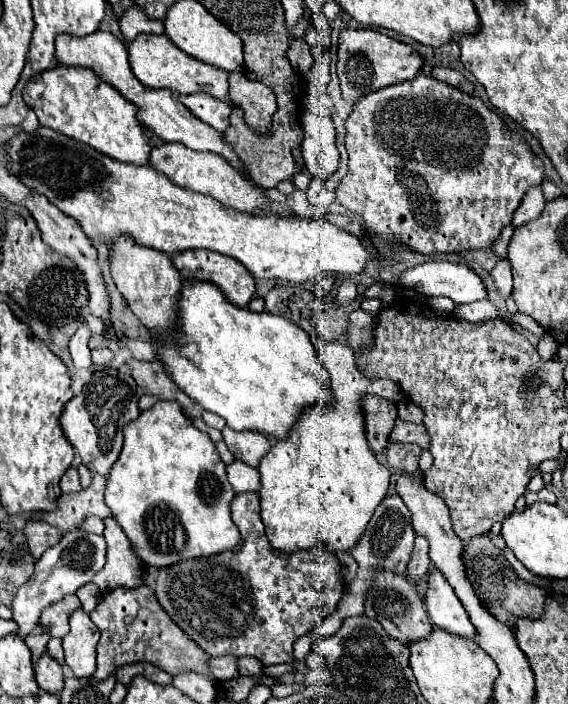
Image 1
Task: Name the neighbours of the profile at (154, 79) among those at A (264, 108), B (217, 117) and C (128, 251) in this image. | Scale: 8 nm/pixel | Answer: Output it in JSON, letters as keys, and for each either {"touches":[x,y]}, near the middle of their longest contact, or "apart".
{"A":{"touches":[228,90]},"B":{"touches":[209,94]},"C":"apart"}

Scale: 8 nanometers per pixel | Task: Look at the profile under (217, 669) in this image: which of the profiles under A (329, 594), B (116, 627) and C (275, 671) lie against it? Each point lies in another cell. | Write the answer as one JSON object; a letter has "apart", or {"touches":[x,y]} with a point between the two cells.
{"A":{"touches":[224,654]},"B":{"touches":[209,669]},"C":"apart"}

